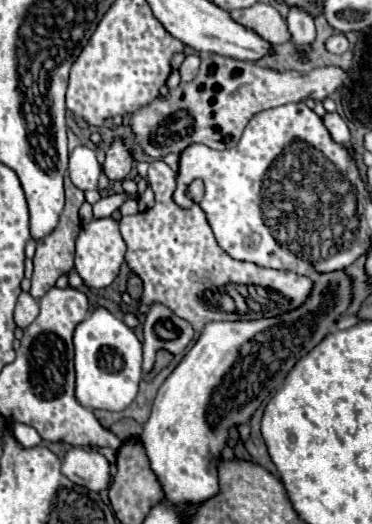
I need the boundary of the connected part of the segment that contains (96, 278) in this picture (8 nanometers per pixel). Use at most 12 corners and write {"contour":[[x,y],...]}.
{"contour":[[110,217],[76,239],[74,269],[90,289],[108,287],[126,243]]}

